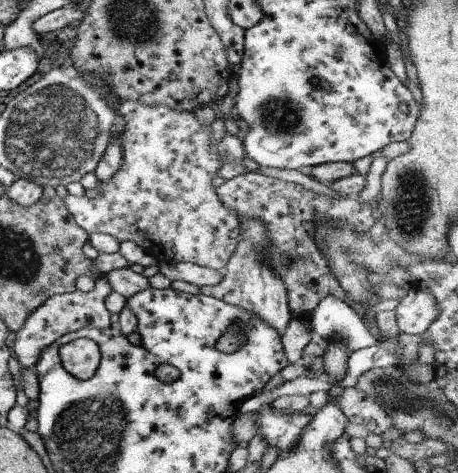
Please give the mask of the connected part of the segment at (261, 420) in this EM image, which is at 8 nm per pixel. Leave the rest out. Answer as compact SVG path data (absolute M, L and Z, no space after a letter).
M271 406L262 408L257 414L257 433L264 436L268 446L276 446L280 453L295 447L302 429L311 421L310 415L297 414L285 416L272 409Z

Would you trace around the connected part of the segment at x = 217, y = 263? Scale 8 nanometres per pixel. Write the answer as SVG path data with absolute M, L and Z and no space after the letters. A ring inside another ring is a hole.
M127 100L120 104L119 112L123 115L125 120L125 127L123 135L121 136L121 145L123 146L123 157L118 170L115 170L113 177L101 181L98 188L99 194L96 198L88 198L84 193L82 196L69 194L65 196L65 203L68 210L72 213L74 220L84 229L88 234L90 233L106 233L111 234L119 241L134 241L139 247L142 247L148 254L151 254L158 262L172 261L173 263L194 263L219 271L225 271L229 258L232 256L236 245L238 244L241 235L241 222L237 212L226 206L221 198L218 196L217 190L212 185L212 180L217 176L218 171L224 165L223 160L218 152L218 145L212 142L211 124L200 124L195 111L179 111L174 110L171 106L160 104L153 104L148 106L138 101Z

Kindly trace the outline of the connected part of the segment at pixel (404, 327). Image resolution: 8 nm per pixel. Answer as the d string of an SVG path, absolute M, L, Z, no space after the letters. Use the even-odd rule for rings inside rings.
M410 289L395 308L402 334L424 334L441 313L438 301L428 289Z

